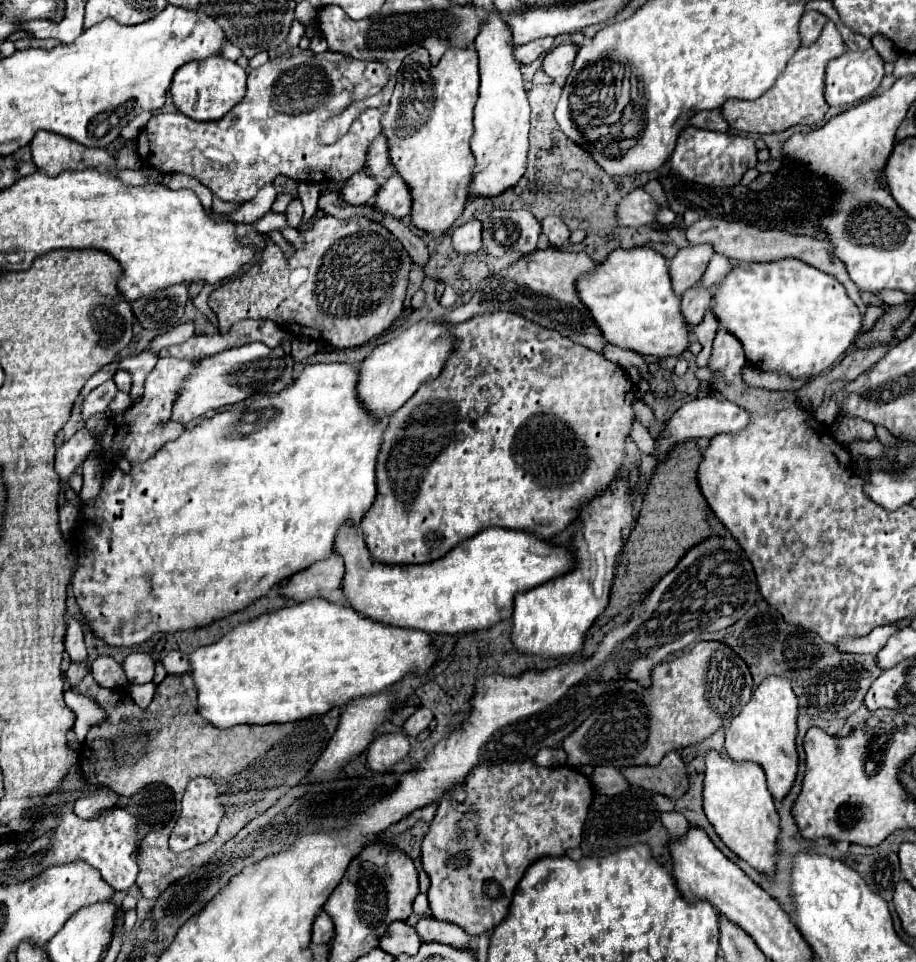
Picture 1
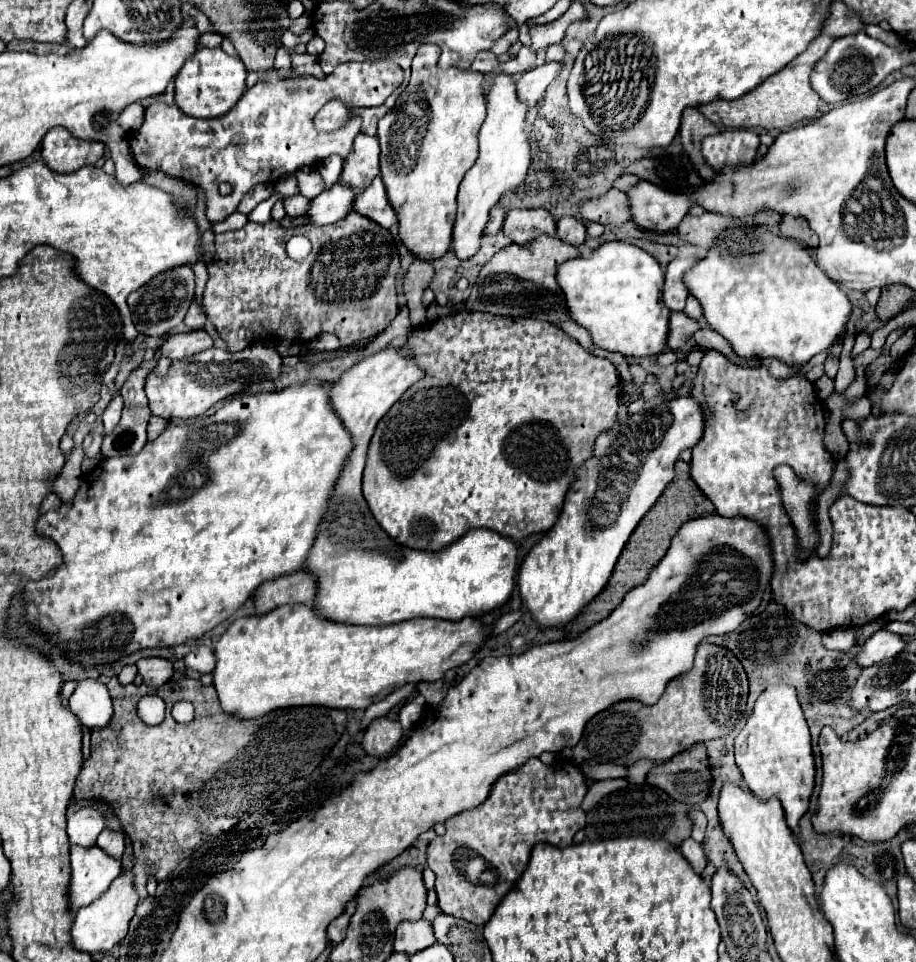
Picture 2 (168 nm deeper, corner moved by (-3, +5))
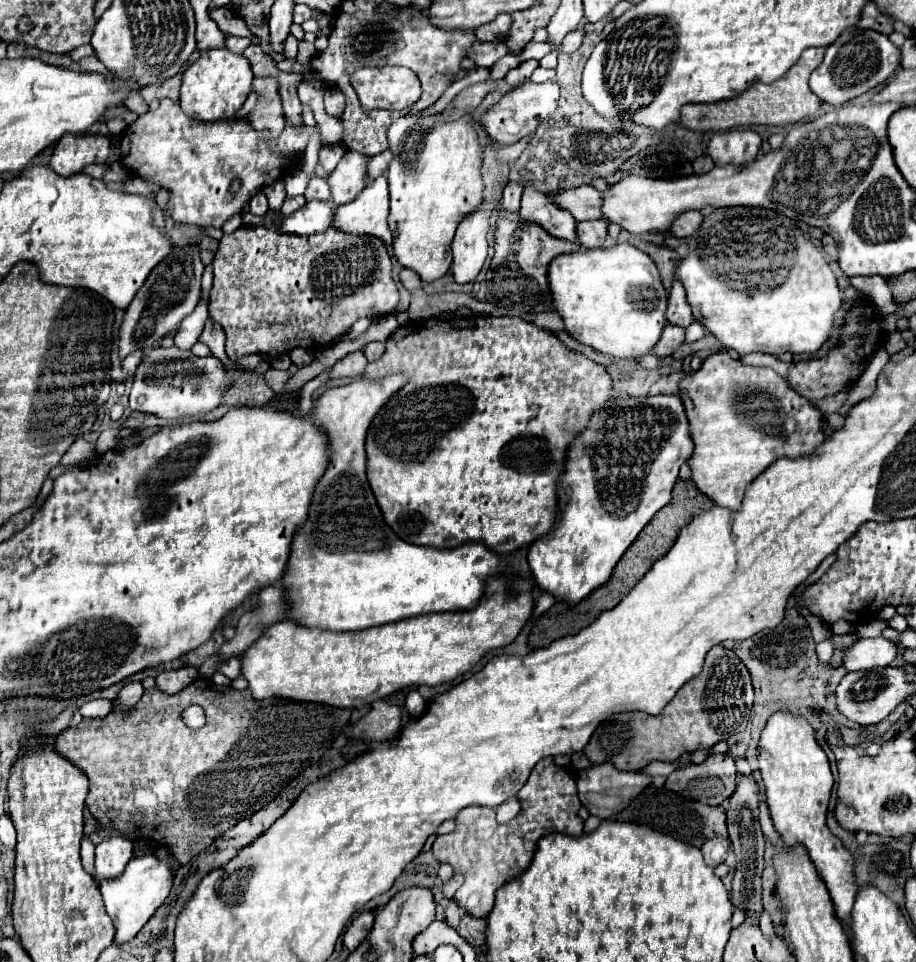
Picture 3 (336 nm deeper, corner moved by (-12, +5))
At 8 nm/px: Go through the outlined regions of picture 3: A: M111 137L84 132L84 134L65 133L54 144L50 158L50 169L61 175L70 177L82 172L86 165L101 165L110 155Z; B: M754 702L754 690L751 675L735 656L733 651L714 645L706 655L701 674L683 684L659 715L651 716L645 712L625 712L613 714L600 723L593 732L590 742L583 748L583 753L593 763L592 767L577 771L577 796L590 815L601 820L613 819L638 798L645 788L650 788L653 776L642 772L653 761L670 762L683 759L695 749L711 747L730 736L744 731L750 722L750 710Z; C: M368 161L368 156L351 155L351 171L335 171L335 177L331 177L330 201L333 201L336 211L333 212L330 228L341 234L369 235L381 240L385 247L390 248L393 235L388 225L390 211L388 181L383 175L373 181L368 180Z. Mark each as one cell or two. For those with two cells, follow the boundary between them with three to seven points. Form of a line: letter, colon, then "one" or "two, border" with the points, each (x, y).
A: one
B: two, border (593, 764), (608, 760), (621, 770), (641, 772)
C: two, border (368, 180), (367, 184), (353, 198), (336, 206)

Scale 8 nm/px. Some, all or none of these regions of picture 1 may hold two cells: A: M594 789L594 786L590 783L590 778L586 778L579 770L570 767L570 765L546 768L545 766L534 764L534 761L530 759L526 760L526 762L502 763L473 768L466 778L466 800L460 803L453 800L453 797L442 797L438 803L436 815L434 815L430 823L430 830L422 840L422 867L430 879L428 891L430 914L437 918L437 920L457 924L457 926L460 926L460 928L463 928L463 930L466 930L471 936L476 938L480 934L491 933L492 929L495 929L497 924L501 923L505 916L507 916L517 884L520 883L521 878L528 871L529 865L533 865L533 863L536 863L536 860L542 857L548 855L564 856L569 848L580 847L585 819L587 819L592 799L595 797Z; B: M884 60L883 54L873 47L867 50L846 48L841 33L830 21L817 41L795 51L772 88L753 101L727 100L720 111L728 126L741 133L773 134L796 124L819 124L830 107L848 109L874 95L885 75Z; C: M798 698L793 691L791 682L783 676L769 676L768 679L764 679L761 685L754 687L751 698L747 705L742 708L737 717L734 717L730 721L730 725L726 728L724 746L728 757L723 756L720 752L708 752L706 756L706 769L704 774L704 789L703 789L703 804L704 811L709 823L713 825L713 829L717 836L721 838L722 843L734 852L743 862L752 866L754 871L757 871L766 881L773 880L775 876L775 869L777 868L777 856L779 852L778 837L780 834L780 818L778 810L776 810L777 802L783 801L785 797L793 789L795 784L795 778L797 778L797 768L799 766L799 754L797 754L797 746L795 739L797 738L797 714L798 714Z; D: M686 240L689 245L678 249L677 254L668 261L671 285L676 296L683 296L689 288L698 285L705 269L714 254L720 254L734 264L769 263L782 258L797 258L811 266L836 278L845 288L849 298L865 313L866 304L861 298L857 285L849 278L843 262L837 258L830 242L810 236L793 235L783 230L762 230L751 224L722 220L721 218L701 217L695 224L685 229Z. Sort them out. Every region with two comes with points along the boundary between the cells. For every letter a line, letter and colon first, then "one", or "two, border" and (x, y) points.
A: one
B: two, border (847, 50), (834, 57), (824, 69), (823, 95), (825, 101), (830, 106)
C: two, border (728, 757), (735, 762), (754, 762), (762, 770), (768, 791), (776, 802)
D: two, border (689, 245), (708, 243), (716, 253)

